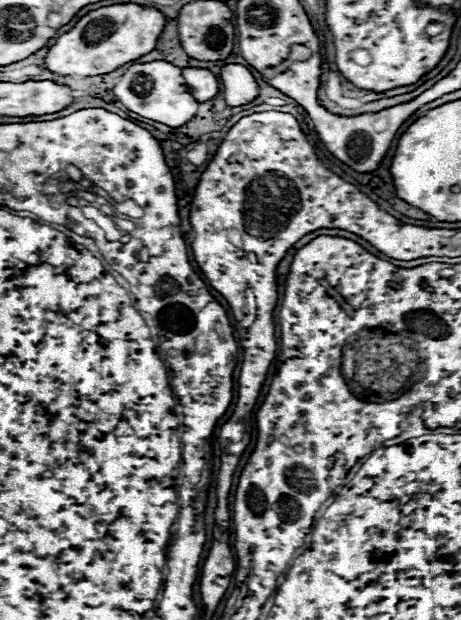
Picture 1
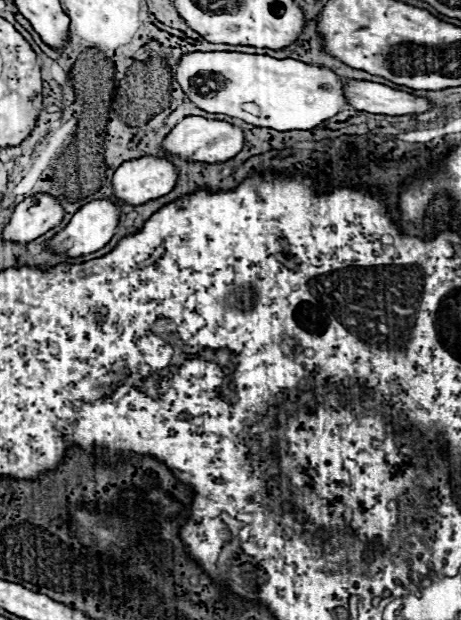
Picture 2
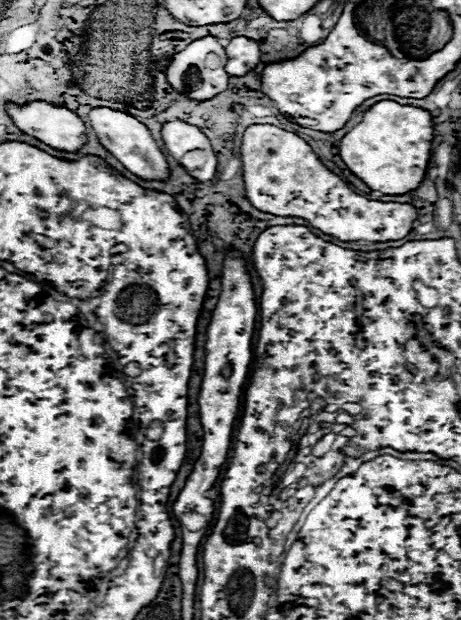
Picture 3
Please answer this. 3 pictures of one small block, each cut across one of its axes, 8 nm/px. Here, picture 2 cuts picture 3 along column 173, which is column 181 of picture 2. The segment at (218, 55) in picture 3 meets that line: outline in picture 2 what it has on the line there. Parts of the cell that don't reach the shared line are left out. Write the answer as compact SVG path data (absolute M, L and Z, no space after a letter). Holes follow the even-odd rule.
M190 52L180 58L176 76L182 90L198 108L214 114L236 116L248 124L278 132L316 128L348 104L342 90L346 78L330 68L304 64L292 58L278 60L240 52ZM210 92L216 96L210 98ZM244 104L258 104L258 116L246 112L242 108Z

